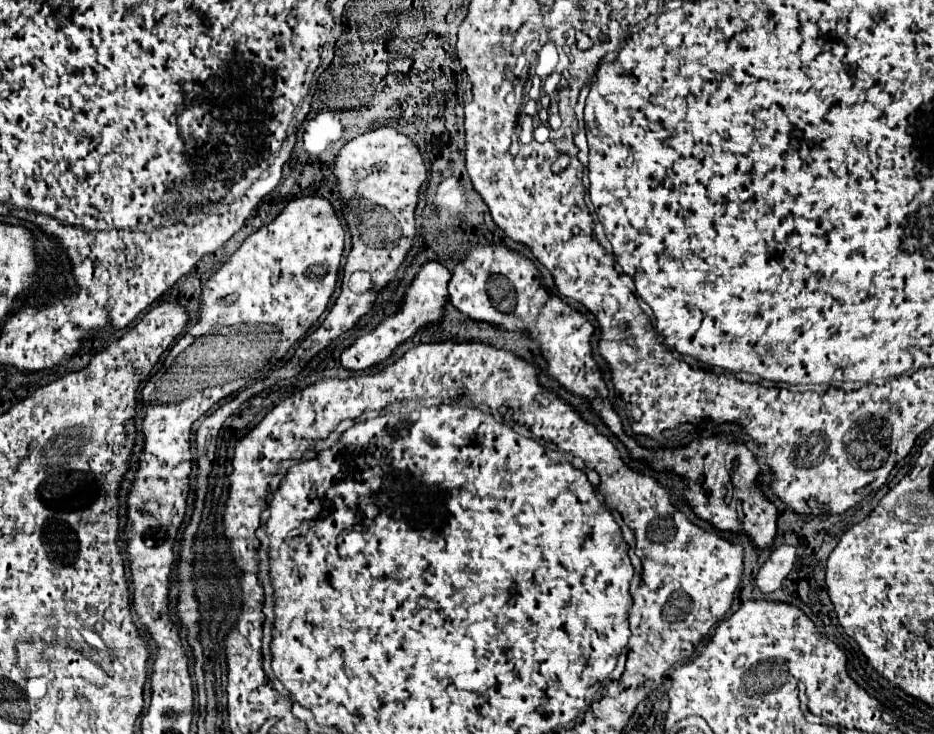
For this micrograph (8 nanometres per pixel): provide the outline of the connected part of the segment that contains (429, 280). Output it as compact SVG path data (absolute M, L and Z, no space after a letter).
M436 261L426 263L416 279L412 281L412 285L406 289L406 299L400 307L400 311L392 317L388 317L386 321L382 321L372 333L356 339L354 345L350 345L348 349L342 351L340 361L342 367L348 371L366 371L382 361L386 361L394 349L402 343L406 343L410 337L414 337L422 327L430 327L430 325L440 325L442 323L442 315L444 315L444 305L448 303L448 281L450 281L450 271L446 267L442 267Z

